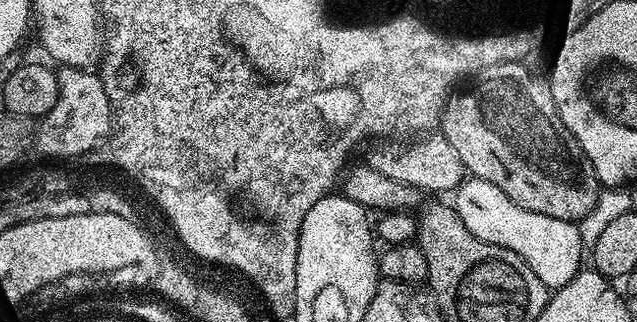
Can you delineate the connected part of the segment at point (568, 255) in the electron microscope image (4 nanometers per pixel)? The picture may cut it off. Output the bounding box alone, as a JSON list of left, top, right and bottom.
[453,179,585,290]

